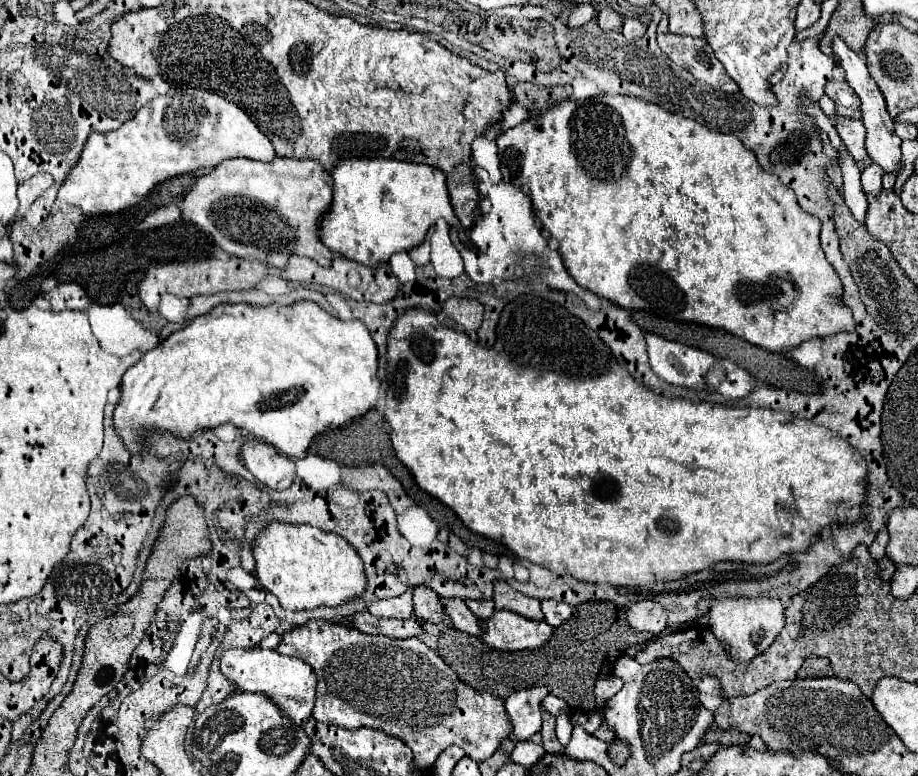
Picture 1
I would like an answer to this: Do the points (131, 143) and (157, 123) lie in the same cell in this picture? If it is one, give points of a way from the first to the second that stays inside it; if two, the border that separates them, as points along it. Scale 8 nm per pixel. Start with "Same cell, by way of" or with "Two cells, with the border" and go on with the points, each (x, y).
Same cell, by way of (136, 135)

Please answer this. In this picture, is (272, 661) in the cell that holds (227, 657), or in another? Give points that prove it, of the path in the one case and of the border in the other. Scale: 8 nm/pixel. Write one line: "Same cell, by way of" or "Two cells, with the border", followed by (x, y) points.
Same cell, by way of (249, 661)

